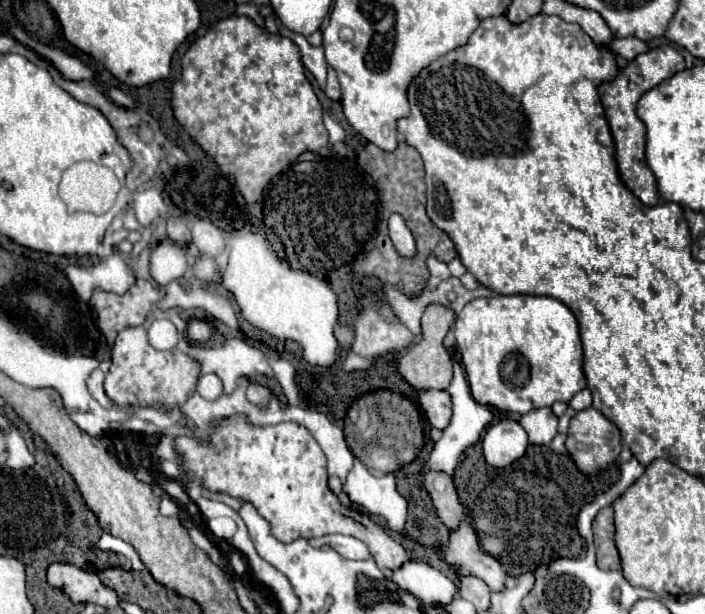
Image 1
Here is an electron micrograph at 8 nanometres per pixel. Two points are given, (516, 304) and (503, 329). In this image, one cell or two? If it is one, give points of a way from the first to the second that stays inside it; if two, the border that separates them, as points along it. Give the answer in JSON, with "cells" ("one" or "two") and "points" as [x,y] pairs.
{"cells":"one","points":[[498,300],[498,315]]}

